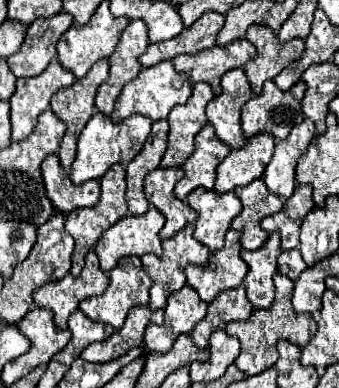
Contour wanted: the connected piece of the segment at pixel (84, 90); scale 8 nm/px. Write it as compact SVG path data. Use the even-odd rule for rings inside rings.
M100 59L98 63L92 65L92 69L86 73L86 77L76 79L72 85L68 85L68 87L64 87L64 89L60 89L58 93L52 95L50 107L52 107L52 111L54 111L54 113L66 123L66 127L68 127L68 129L66 129L66 135L64 135L64 139L62 139L62 143L60 143L60 149L58 149L58 157L60 157L60 163L62 163L64 169L70 169L70 163L76 159L74 155L76 155L78 137L80 137L82 129L86 127L88 119L96 113L94 95L96 95L98 87L106 81L106 77L108 77L108 59Z

